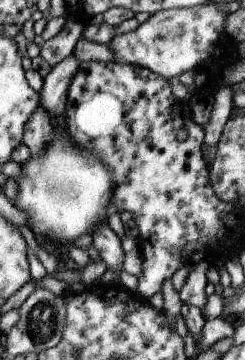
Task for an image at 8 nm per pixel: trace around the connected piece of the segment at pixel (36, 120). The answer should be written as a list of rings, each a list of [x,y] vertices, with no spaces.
[[[38,106],[38,109],[30,115],[30,119],[24,123],[22,129],[22,143],[28,147],[30,154],[36,155],[44,149],[44,145],[50,141],[53,121],[48,117],[48,113]]]

